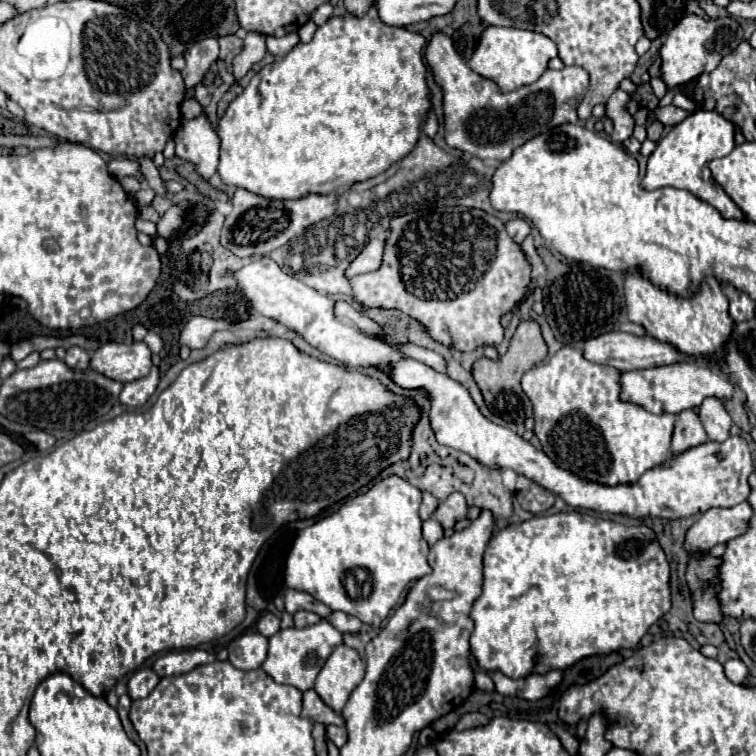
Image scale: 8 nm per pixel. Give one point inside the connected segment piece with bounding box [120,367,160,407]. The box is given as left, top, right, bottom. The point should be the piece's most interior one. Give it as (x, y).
(136, 393)

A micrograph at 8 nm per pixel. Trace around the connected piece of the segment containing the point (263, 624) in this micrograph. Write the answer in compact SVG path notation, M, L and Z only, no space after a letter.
M266 611L266 613L262 613L262 617L258 619L256 629L258 629L264 637L272 637L274 633L280 631L280 619L278 619L274 613Z

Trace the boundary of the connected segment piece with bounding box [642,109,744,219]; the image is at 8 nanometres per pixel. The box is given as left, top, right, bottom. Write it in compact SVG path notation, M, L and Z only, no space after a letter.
M696 109L692 115L688 115L684 121L674 125L664 139L658 141L654 153L648 159L646 177L642 179L642 187L646 191L654 191L658 187L676 187L686 189L698 199L712 203L724 217L736 217L744 219L742 211L736 207L736 203L724 193L724 189L712 179L706 177L708 163L716 157L724 157L734 149L734 133L736 127L730 119L726 119L718 111L704 111Z

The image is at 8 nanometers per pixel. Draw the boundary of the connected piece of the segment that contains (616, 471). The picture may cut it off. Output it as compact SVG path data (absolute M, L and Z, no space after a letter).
M563 345L558 353L552 355L548 363L540 363L532 367L522 377L522 389L530 397L534 405L534 419L536 427L534 433L540 439L544 453L562 469L572 471L578 477L598 481L604 485L618 485L618 483L634 483L640 475L670 457L670 439L676 415L654 415L646 409L622 403L618 399L618 375L620 371L608 365L596 365L582 357L580 349L572 349L570 345Z

